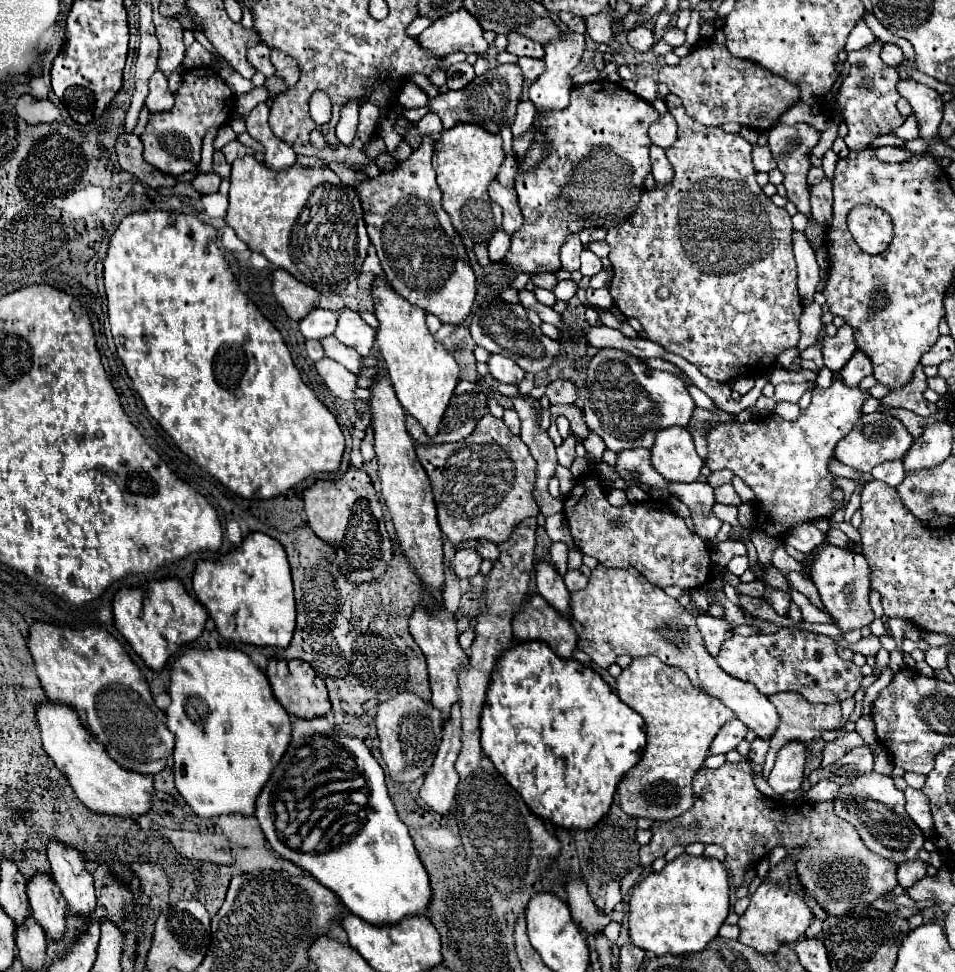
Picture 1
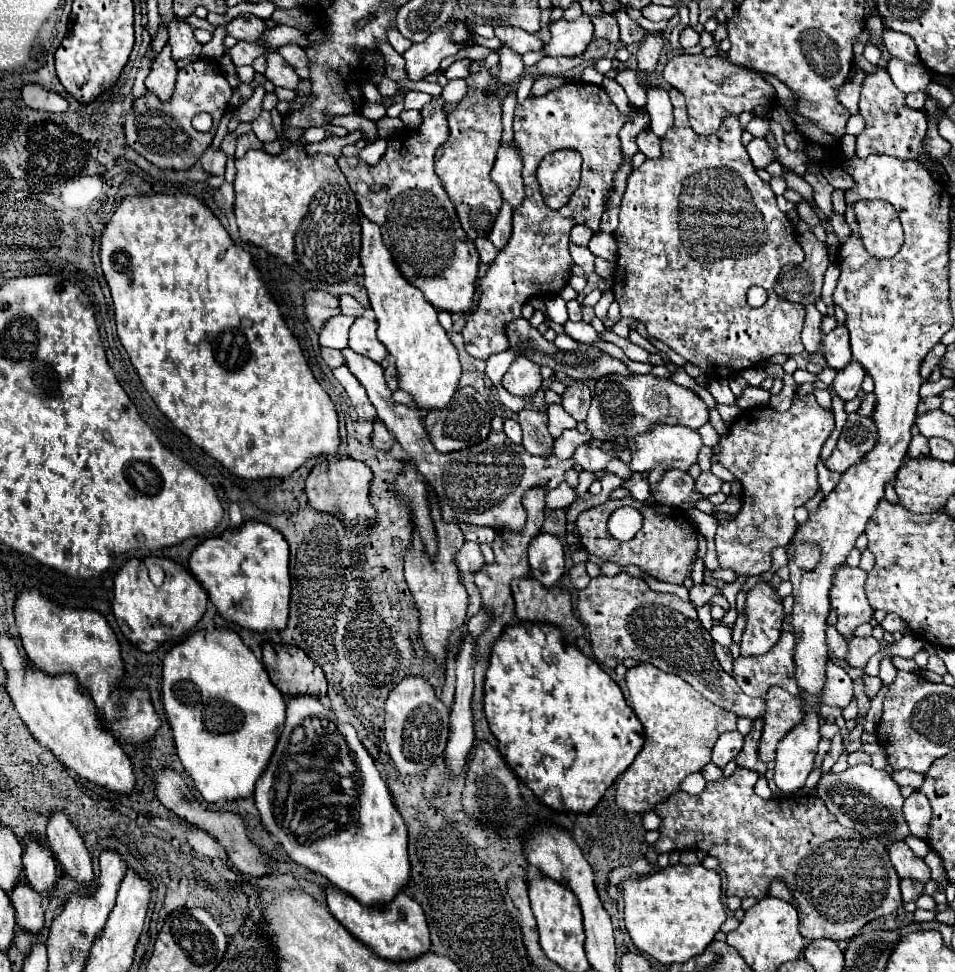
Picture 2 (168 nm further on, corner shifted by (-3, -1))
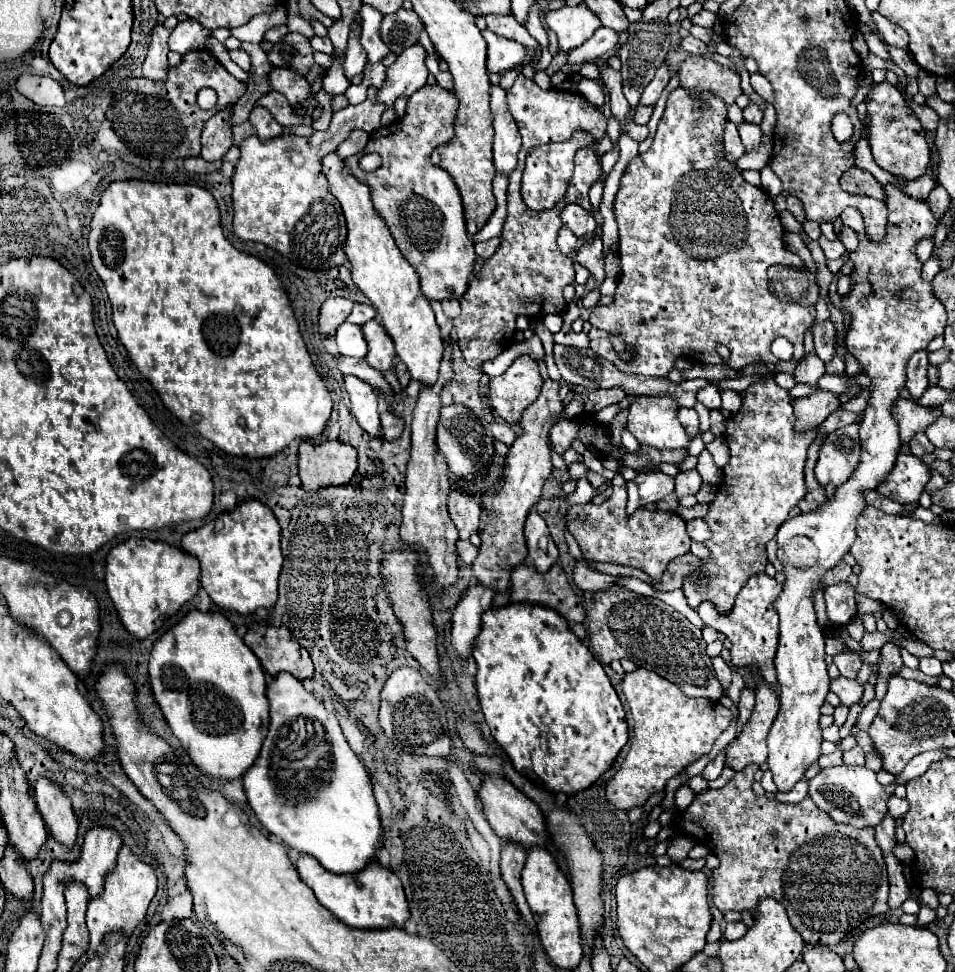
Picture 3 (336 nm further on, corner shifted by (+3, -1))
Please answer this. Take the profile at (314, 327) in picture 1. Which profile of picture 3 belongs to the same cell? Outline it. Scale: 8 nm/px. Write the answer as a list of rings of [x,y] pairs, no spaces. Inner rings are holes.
[[[348,321],[344,325],[340,325],[340,331],[336,333],[336,343],[338,343],[342,355],[366,357],[366,353],[368,353],[368,343],[364,341],[362,327],[352,325]]]

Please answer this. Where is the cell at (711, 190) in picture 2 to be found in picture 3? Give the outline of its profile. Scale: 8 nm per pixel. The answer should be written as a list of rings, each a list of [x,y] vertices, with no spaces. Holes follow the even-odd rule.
[[[684,87],[674,89],[668,95],[666,101],[666,111],[658,123],[652,147],[644,153],[638,155],[630,161],[626,173],[622,175],[620,181],[620,189],[614,201],[614,213],[616,213],[616,221],[618,221],[618,229],[620,229],[620,261],[622,261],[622,273],[618,277],[618,287],[616,287],[616,299],[610,307],[606,305],[598,305],[592,309],[590,315],[590,323],[596,329],[604,329],[604,331],[612,331],[612,333],[620,333],[624,335],[624,339],[628,341],[628,345],[636,345],[636,359],[630,363],[620,361],[620,357],[616,355],[616,351],[612,349],[612,343],[608,339],[598,339],[598,341],[590,341],[590,347],[596,355],[608,359],[616,369],[624,371],[624,373],[640,373],[640,375],[650,375],[650,377],[668,377],[670,369],[674,367],[674,361],[678,357],[686,357],[694,363],[708,363],[708,365],[728,365],[730,369],[742,369],[748,363],[778,363],[780,359],[772,355],[770,345],[776,337],[786,337],[792,345],[794,345],[794,361],[800,361],[804,357],[804,335],[806,331],[812,327],[814,319],[816,319],[816,307],[814,305],[792,305],[792,303],[782,303],[778,301],[770,289],[768,289],[768,267],[774,263],[804,263],[796,253],[788,251],[786,243],[784,243],[784,229],[780,223],[780,217],[774,209],[774,203],[770,199],[770,195],[760,189],[754,187],[750,183],[746,183],[740,175],[740,171],[734,169],[734,163],[726,161],[722,155],[722,145],[720,145],[720,137],[724,135],[724,121],[726,121],[726,103],[714,95],[714,93],[700,93],[700,97],[696,97],[694,93],[690,93]],[[716,345],[726,345],[730,349],[730,357],[722,359],[716,351]]]

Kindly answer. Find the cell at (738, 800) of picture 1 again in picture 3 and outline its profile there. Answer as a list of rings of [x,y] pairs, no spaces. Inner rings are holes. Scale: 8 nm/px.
[[[748,765],[738,771],[722,789],[708,789],[694,797],[694,803],[674,817],[674,825],[692,835],[694,841],[712,845],[712,851],[720,857],[720,867],[712,873],[712,903],[718,911],[748,911],[756,913],[758,903],[764,897],[772,897],[784,905],[794,929],[808,945],[832,947],[842,941],[852,929],[874,915],[888,911],[888,873],[880,847],[874,841],[872,827],[852,827],[832,821],[832,817],[820,811],[810,797],[800,803],[778,803],[772,797],[758,797],[752,791],[756,765]]]

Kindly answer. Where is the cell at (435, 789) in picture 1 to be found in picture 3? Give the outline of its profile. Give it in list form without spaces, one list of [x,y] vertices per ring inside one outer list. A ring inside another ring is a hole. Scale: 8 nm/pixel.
[[[476,583],[462,593],[452,613],[452,645],[464,659],[472,655],[472,641],[480,633],[480,617],[492,605],[492,599],[494,591]]]

